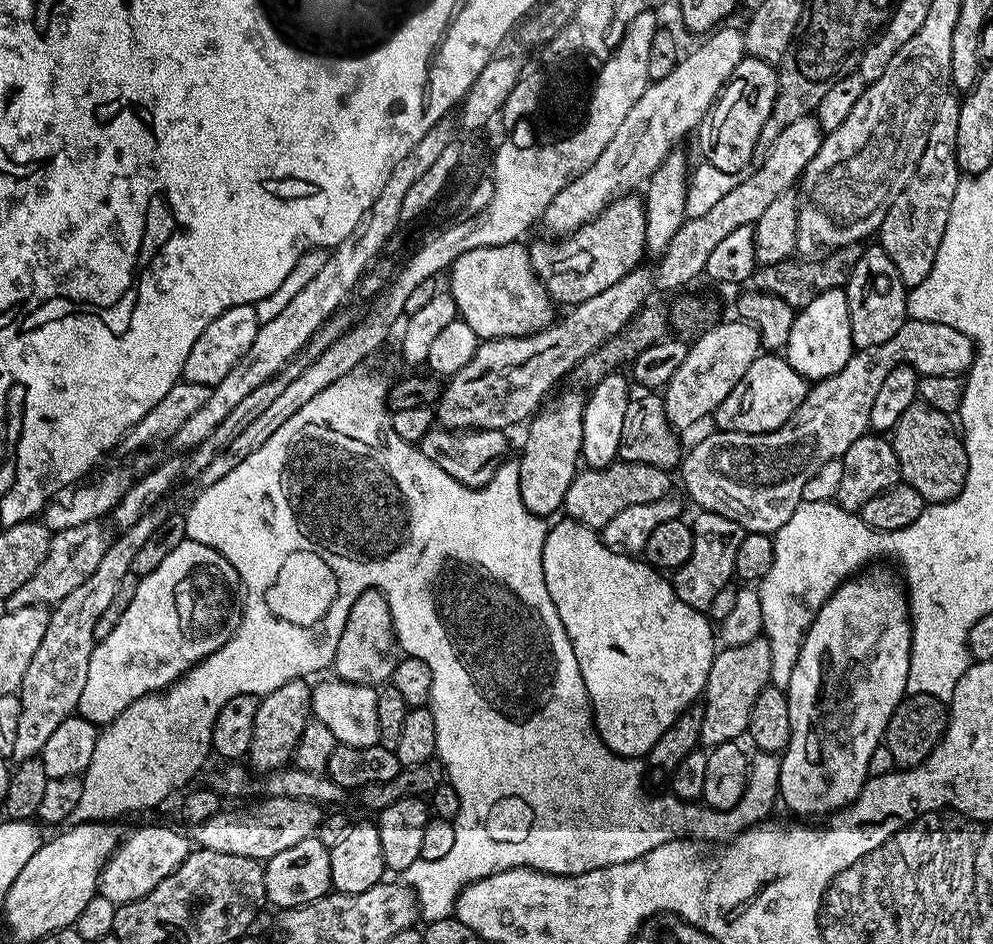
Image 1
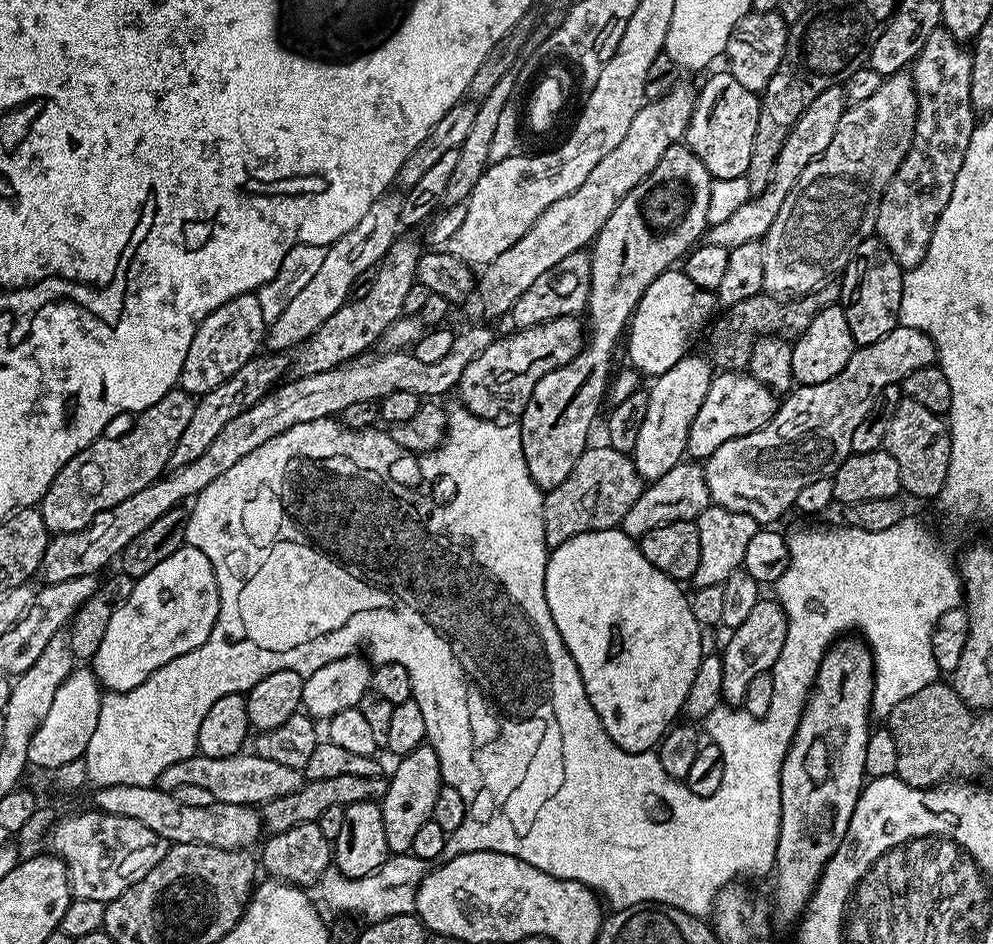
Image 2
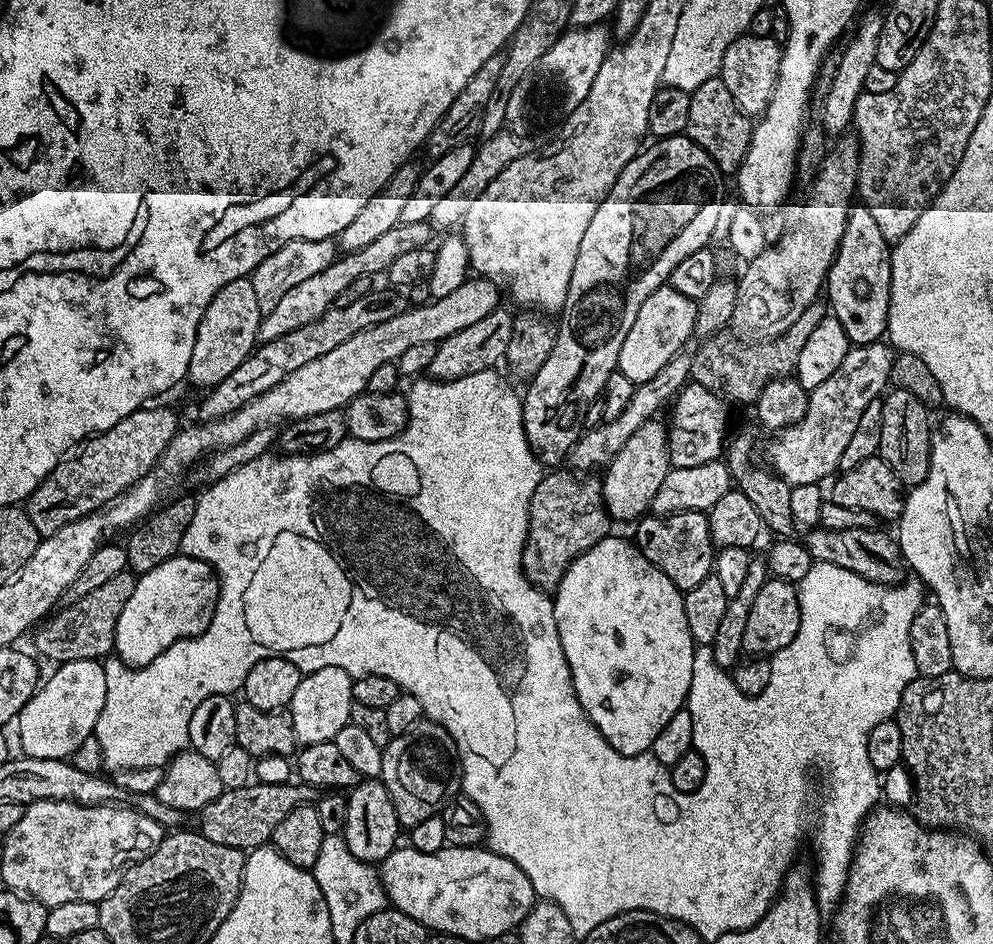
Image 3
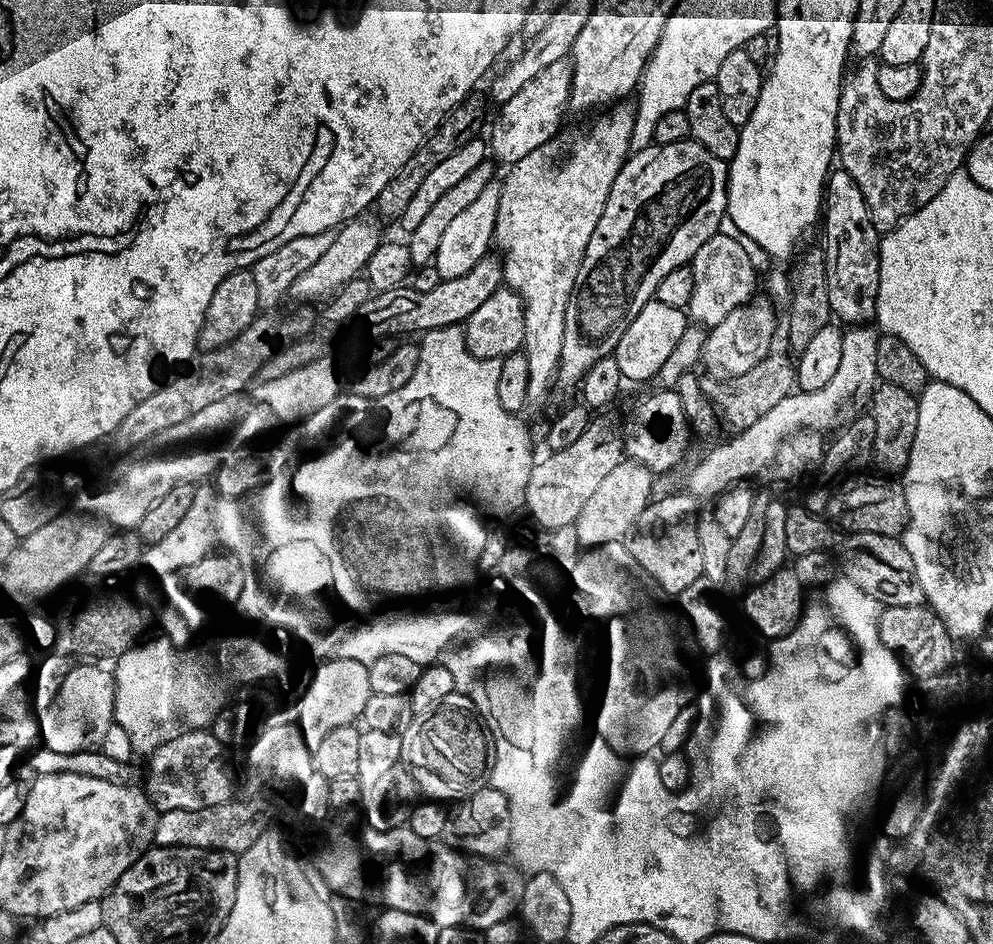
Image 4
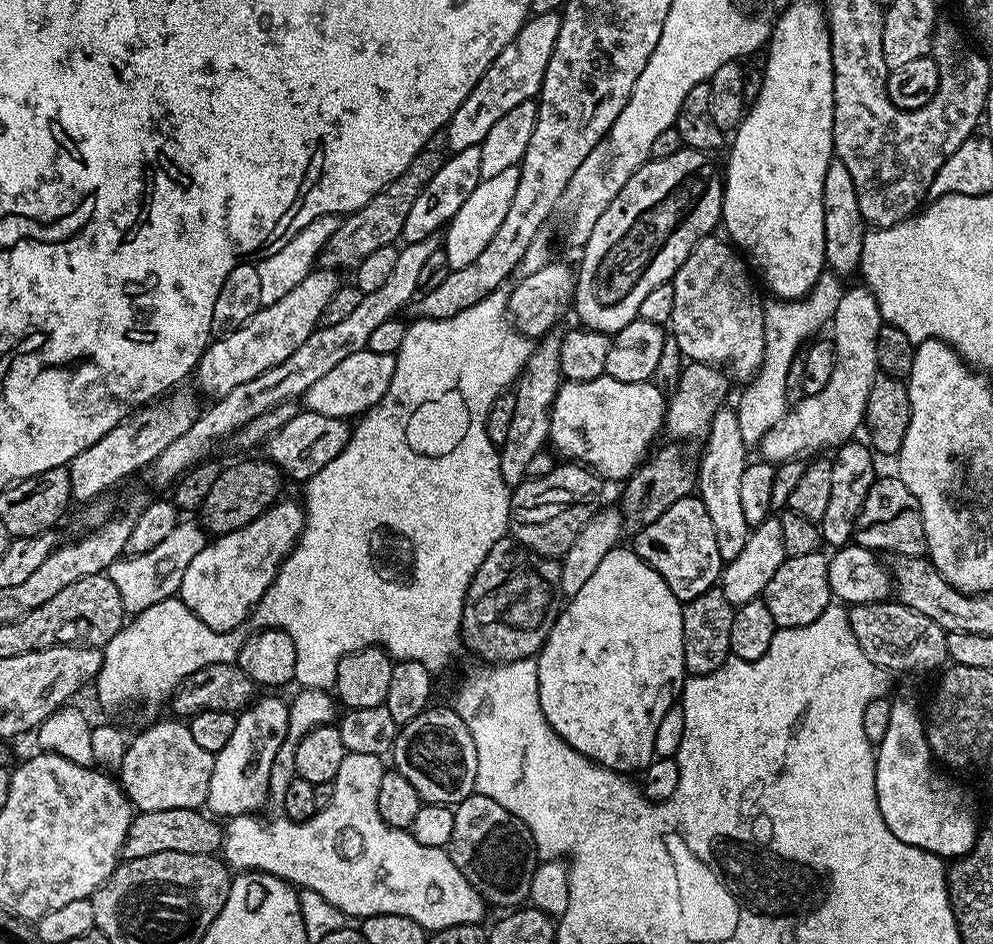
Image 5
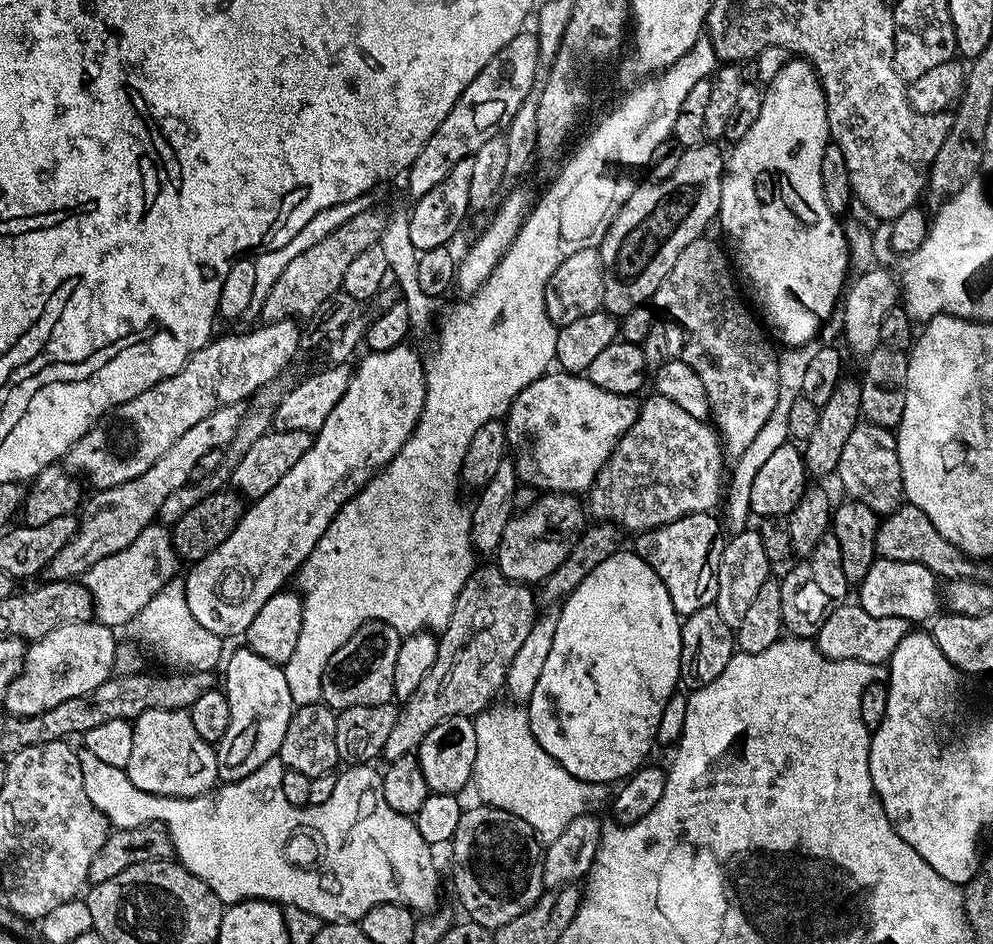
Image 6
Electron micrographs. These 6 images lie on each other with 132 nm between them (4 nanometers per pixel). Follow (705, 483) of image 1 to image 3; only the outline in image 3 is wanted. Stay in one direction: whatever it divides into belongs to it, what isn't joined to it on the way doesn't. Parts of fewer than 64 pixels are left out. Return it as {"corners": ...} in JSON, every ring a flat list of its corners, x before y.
{"corners":[[884,342,849,347,842,366,838,366,822,386,809,391,805,416,771,437,767,463,772,471,790,485,827,481,839,469,842,450,850,443,862,410,889,387,893,359,893,349]]}

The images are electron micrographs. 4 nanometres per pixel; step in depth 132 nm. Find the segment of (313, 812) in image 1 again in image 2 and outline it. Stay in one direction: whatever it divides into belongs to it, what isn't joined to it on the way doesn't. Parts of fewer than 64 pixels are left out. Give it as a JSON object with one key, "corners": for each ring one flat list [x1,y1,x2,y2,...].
{"corners":[[106,786,93,791,95,811,111,816,134,818,154,834,162,834,169,845,205,844,226,850,251,849,262,840,262,816,251,804,211,804,210,806,185,806,176,795,163,792,155,786]]}

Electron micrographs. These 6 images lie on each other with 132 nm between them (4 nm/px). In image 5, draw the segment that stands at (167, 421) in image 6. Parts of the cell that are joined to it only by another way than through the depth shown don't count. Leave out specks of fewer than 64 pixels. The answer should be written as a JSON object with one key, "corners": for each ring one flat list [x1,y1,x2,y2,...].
{"corners":[[313,270,290,294,282,294,278,302,261,306,241,328,213,339,208,349,198,356,194,380,200,383,199,391,208,398,219,398,230,394,234,386,242,386,242,382,250,382,250,378,258,378,258,374,266,374,266,370,286,362,286,358,316,331,326,304,342,285,336,276,339,275,332,270]]}

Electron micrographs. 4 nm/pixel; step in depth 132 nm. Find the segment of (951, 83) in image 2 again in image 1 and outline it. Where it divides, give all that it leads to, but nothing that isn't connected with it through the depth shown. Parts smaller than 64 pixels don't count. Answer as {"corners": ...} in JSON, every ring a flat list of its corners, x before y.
{"corners":[[951,95,942,96,921,160,905,188,894,198,878,233,879,247,884,249,890,262,894,262,894,270,898,270,898,278,902,278,905,289,908,290,918,286,918,282,922,282,922,278,930,274,930,266,934,266,938,246,942,246,942,234,946,234,950,206,954,206,954,194,962,179,956,161,960,100]]}

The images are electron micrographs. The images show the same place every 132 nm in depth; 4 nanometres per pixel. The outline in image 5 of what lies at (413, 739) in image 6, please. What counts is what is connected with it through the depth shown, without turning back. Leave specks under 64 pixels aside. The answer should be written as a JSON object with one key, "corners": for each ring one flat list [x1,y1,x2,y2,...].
{"corners":[[505,538,494,542,494,546,490,546,490,550,484,554,482,566,478,566,478,570,474,574,474,578,470,582,470,586,466,590,466,598,464,599,464,609,462,610,462,618,460,619,460,634,462,637,463,647,469,648,476,656,481,656,481,661,487,662,489,665,509,664,511,660,526,660,535,657,543,648,546,638,550,634,550,630,554,626,554,622,559,618,562,611,562,597,560,595,560,566,559,559,550,556,537,556,521,548,515,540]]}

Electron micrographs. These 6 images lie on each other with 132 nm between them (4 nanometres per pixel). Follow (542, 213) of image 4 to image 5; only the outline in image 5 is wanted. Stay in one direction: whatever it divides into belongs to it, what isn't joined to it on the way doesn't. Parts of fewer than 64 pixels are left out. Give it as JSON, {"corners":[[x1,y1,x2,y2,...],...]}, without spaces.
{"corners":[[553,330,535,345,532,357,528,359,523,372,515,385,516,401,514,402,514,422,510,422,510,431,506,433,506,442,499,445,500,469,502,478,510,486,523,484,526,479,526,466,534,454,545,451,549,443,550,414,556,392,561,386,560,351,561,333]]}

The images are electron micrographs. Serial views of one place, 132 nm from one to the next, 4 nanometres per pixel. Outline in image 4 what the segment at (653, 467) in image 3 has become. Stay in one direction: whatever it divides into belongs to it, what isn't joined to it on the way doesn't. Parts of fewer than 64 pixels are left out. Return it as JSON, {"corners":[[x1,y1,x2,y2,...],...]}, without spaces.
{"corners":[[626,458,614,471,604,479,597,492,591,496,590,502,582,509,582,514,576,519,574,531,579,537,581,545,585,549,595,550,604,547,605,544,619,544,625,539,624,535,631,533,636,527,638,518,642,518,642,510,651,504,654,499,654,473,646,466,642,466,636,460]]}

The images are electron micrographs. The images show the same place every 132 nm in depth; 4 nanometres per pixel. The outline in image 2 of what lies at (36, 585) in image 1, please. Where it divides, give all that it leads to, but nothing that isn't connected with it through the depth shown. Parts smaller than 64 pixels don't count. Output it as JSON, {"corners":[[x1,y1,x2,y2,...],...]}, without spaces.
{"corners":[[468,328,465,332,462,330,456,332,456,341,454,346,450,346,450,354,444,355,438,362,418,362,418,358,411,351,388,350,383,353,385,356,365,354,347,364,341,364,339,368,334,370,326,370,322,374,298,376,281,383,273,388,267,396,263,396,253,408,238,414,238,418,234,418,234,422,229,422,226,430,222,430,222,434,218,434,218,438,214,438,214,442,210,442,210,447,199,458,194,458,194,462,190,466,182,466,169,471,150,486,138,490,138,494,130,494,130,498,126,498,126,502,118,502,118,506,114,506,110,510,102,510,102,514,98,514,92,519,90,526,86,526,82,530,53,535,46,546,42,565,42,576,45,576,43,579,47,583,53,584,54,582,66,582,66,578,82,578,83,576,100,574,100,571,111,560,113,563,119,557,122,549,131,540,138,538,138,534,142,534,142,530,146,530,146,526,158,522,158,518,162,518,162,514,166,514,172,508,181,507,185,502,191,501,203,488,210,486,210,482,214,482,214,478,218,478,218,474,226,474,226,470,230,470,230,466,234,466,234,462,242,462,242,458,246,458,246,454,258,450,258,446,262,446,262,442,270,442,276,439,278,434,290,432,294,426,298,426,302,422,324,422,337,414,341,414,354,402,371,399,381,401,385,396,398,390,410,390,421,398,440,398,436,396,446,395,451,388,453,391,459,385,462,370,466,370,466,366,470,366,470,362,474,362,474,358,478,358,478,354,482,354,482,350,486,350,486,346,490,346,493,339,494,333,488,328]]}

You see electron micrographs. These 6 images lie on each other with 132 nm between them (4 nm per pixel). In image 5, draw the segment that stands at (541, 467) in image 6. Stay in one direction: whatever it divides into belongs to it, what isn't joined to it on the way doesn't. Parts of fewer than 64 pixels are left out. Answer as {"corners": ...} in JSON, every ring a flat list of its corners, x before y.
{"corners":[[602,375,590,382,569,380,561,383,552,403,548,438,557,457,587,466,605,481,624,482,644,463,656,435,665,431,669,412,664,389,651,379,622,382]]}

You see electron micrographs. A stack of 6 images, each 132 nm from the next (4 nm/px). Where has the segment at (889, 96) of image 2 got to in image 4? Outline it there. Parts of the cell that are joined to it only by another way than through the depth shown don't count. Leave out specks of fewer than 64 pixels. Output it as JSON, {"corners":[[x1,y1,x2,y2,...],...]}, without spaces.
{"corners":[[760,294,738,306,712,328,707,329,703,352,703,367,708,367,709,377,723,378,746,374,773,351,772,339,778,325,773,301]]}

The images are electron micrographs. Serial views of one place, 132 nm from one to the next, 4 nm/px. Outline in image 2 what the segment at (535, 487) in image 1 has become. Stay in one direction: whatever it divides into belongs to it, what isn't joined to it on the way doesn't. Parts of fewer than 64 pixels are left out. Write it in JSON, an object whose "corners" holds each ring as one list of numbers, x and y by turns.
{"corners":[[679,142,670,146,661,161,654,166,654,170,620,199,610,218,606,218,606,226,602,226,591,245,592,269,586,309,585,346,569,364,554,369,540,379,538,386,534,386,534,394,530,394,530,402,526,402,523,412,518,417,526,470,530,470,530,478,534,478,534,482,545,493,552,492,554,486,562,486,562,482,566,482,570,470,574,470,578,458,584,449,589,447,588,435,592,432,592,423,595,422,596,415,605,403,605,392,614,372,612,355,616,352,616,343,619,340,621,343,643,292,664,271,683,261,708,232,710,225,707,211,710,210,712,181,712,175,708,173,706,166,702,166,698,154,688,149,687,143]]}

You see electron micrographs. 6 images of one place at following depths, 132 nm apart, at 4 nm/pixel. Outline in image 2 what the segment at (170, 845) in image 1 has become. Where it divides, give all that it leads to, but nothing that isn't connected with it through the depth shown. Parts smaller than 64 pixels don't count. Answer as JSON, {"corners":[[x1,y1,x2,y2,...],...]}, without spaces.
{"corners":[[89,810,77,816,68,816,51,825,51,851,68,867,68,887,75,899,94,898,110,901,118,898,134,882,146,878,162,858,166,858,170,847,162,834,134,822,134,818,111,816,105,812]]}

